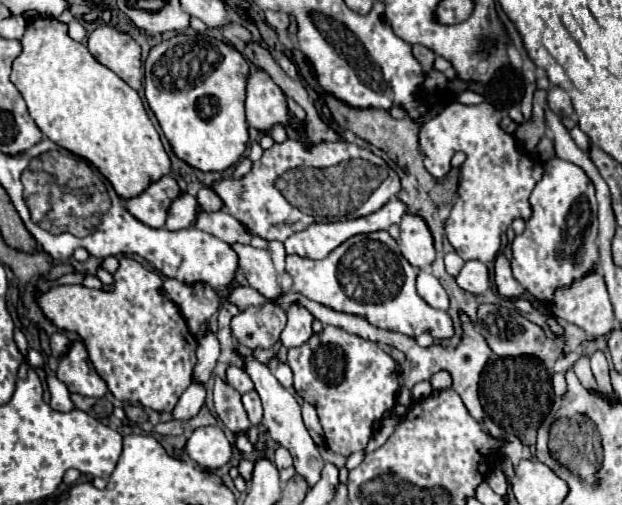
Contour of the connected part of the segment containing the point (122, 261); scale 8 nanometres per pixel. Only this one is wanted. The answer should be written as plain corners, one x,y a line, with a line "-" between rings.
119,258
119,268
113,274
115,284
111,292
91,290
83,284
77,286
53,286
51,290
43,292
39,296
39,290
35,292
35,302
43,310
43,314
59,328
76,332
83,338
89,360
97,374
105,380
107,388
117,400
141,404
145,408
157,410
157,412
171,412
183,394
187,386
191,384
191,374
195,368
195,350
197,350
197,338
191,336
183,316
179,314
179,308
165,296
159,294
159,288
163,284
161,276
153,270
143,268
139,262
131,258

